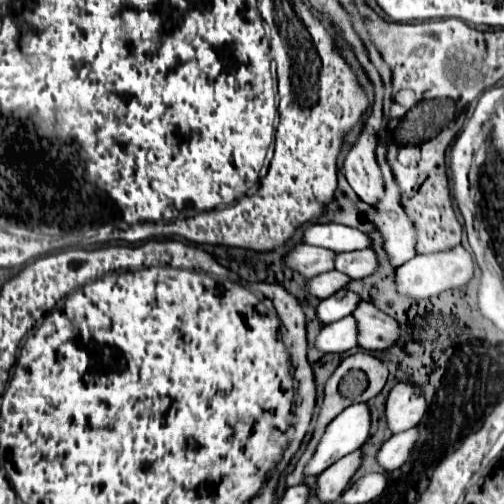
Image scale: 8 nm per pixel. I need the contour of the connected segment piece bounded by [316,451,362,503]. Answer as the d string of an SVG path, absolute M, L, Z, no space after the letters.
M354 451L342 459L338 459L326 471L322 471L318 475L318 483L316 483L318 501L320 503L334 503L342 495L342 491L346 489L350 477L360 467L360 461L362 461L362 453Z

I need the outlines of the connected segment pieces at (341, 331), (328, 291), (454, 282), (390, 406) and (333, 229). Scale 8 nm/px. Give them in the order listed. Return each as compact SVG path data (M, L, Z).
M344 317L340 321L324 325L314 345L322 353L344 353L356 347L356 321L352 317Z
M326 271L326 273L320 273L312 279L308 279L304 287L310 295L314 295L318 299L324 299L324 297L340 291L342 287L346 287L348 281L350 281L348 275L344 275L340 271Z
M460 245L454 247L452 251L440 251L436 255L416 255L414 259L410 259L408 263L404 263L402 267L396 269L396 291L402 297L410 297L410 299L428 299L434 295L440 295L448 289L456 289L456 287L464 287L474 273L474 263L470 253Z
M398 383L386 401L386 423L392 433L402 433L418 425L426 411L424 393L414 385Z
M336 223L306 225L302 239L306 245L324 247L324 249L330 249L334 253L370 247L370 239L366 233L352 229L352 227L346 227L346 225L336 225Z

